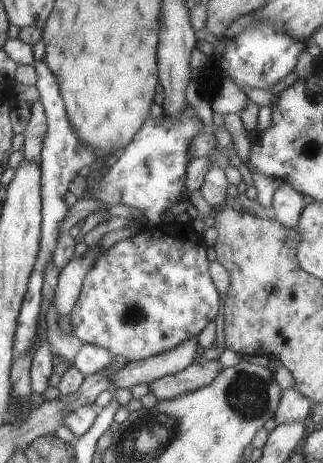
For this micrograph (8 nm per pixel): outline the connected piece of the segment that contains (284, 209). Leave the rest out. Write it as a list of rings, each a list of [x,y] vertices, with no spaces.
[[[281,182],[274,192],[271,205],[275,220],[283,228],[293,228],[304,207],[302,195],[296,193],[287,183]]]

